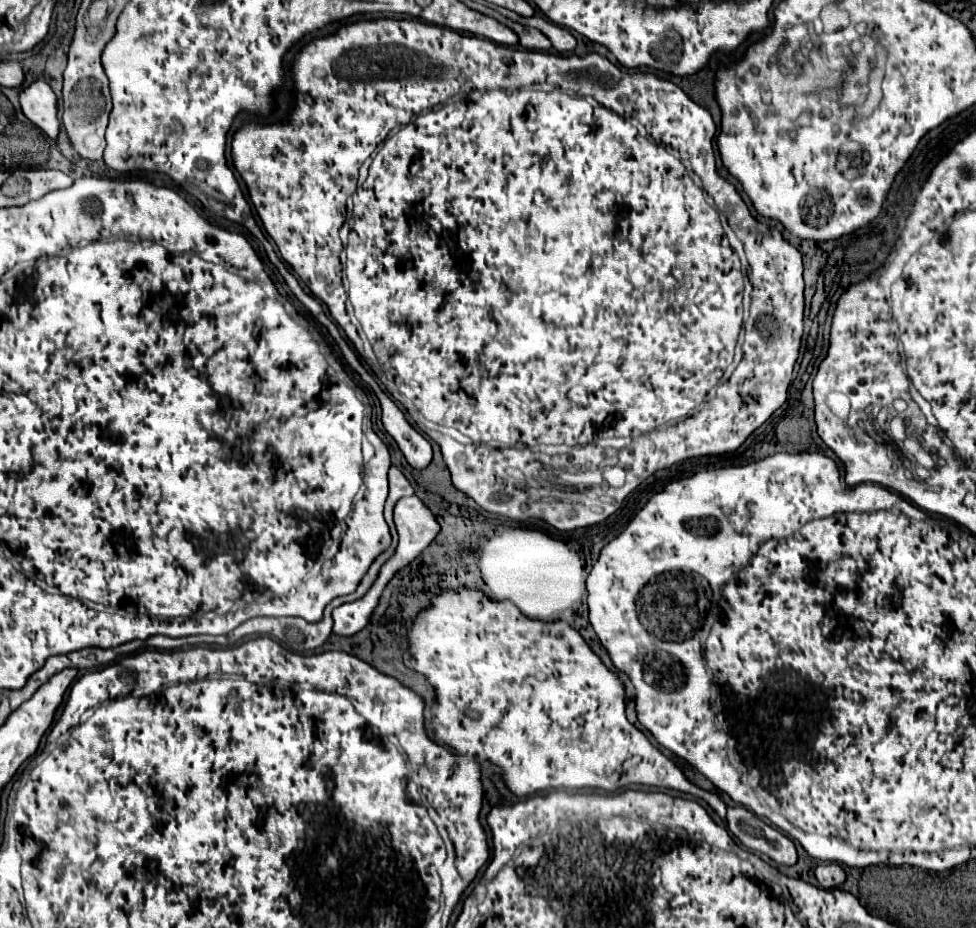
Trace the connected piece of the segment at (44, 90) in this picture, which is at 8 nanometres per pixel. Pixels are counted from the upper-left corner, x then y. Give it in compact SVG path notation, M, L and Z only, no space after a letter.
M37 78L33 84L19 92L19 104L23 114L41 128L49 138L57 138L59 124L57 124L57 98L51 86Z

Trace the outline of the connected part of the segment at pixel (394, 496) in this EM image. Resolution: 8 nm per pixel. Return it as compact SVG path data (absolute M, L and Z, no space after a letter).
M395 466L389 468L389 498L387 502L397 502L403 496L411 496L413 494L413 486L409 484L409 480L403 476L401 470L397 470Z

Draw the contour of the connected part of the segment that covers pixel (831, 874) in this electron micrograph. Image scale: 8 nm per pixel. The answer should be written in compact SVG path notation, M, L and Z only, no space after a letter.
M821 864L815 868L815 878L823 888L837 888L845 882L845 872L839 864Z

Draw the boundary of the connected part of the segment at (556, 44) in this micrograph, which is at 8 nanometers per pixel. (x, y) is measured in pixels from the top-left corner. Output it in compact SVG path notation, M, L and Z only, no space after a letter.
M531 16L531 18L523 18L523 26L531 26L531 28L537 28L539 32L543 32L549 40L551 40L551 46L555 52L563 54L563 52L573 52L575 50L575 38L571 36L569 30L565 28L559 28L555 24L551 24L549 20L541 18L541 16Z

